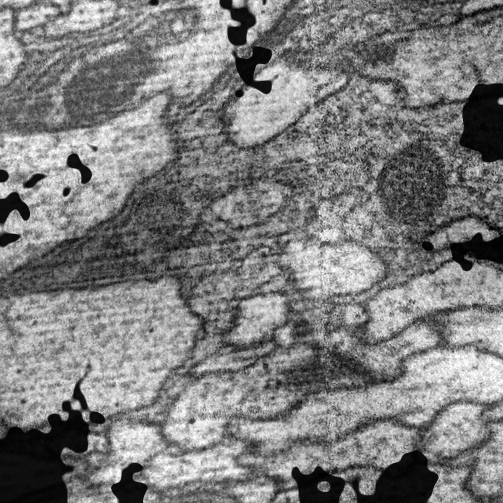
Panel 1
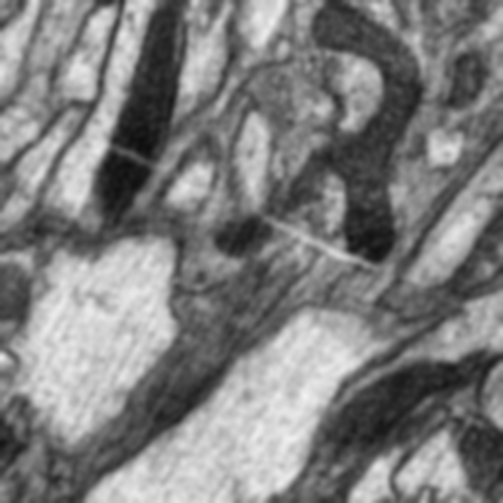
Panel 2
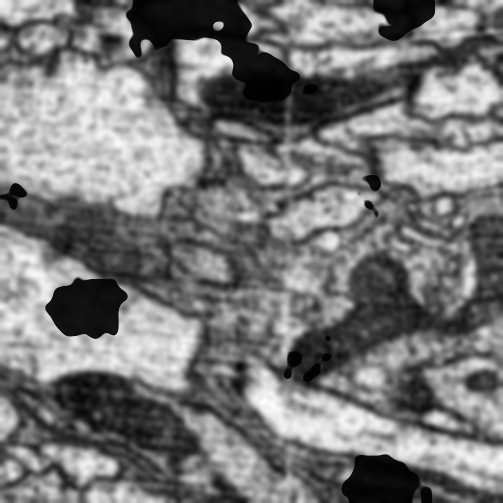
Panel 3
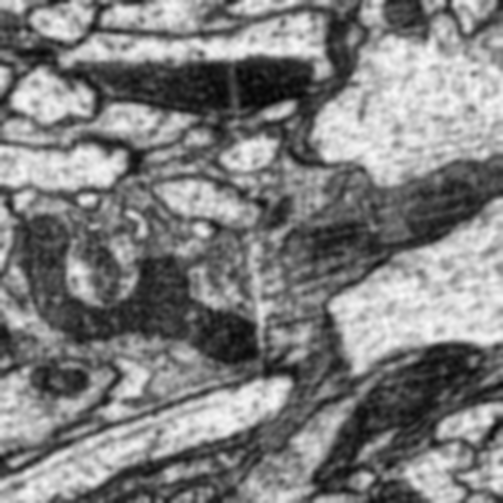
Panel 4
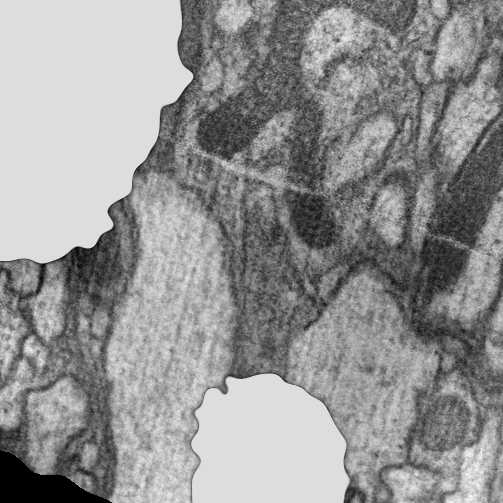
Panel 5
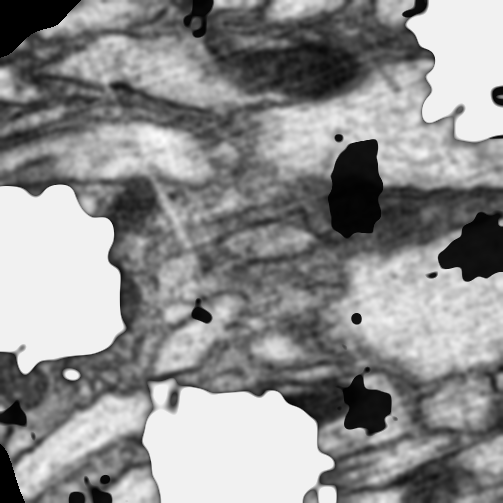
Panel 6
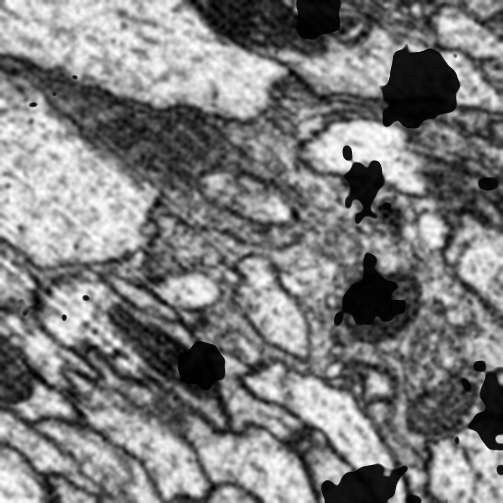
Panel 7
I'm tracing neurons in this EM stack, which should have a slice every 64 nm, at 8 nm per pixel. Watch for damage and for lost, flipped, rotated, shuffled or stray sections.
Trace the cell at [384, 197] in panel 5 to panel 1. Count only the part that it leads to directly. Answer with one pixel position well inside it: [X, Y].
[259, 315]

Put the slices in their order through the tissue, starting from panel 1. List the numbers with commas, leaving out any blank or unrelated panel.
1, 7, 6, 3, 4, 2, 5

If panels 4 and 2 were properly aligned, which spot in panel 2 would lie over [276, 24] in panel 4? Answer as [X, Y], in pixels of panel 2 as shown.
[58, 175]

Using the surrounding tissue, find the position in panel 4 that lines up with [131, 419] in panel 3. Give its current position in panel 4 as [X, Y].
[422, 385]

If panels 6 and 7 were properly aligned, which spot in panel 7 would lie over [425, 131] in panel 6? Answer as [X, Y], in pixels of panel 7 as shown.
[135, 40]

